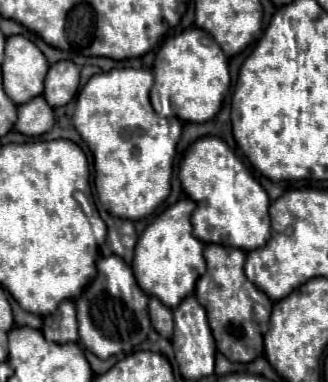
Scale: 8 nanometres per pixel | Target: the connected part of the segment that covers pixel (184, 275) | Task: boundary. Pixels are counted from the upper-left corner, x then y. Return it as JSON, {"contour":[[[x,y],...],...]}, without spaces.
{"contour":[[[190,198],[178,200],[174,206],[166,208],[140,236],[136,242],[134,250],[134,262],[132,270],[136,276],[138,286],[142,288],[144,294],[162,298],[166,306],[176,308],[186,294],[194,294],[196,280],[206,272],[206,262],[204,262],[204,244],[192,234],[192,224],[190,216],[194,212],[196,202]]]}

